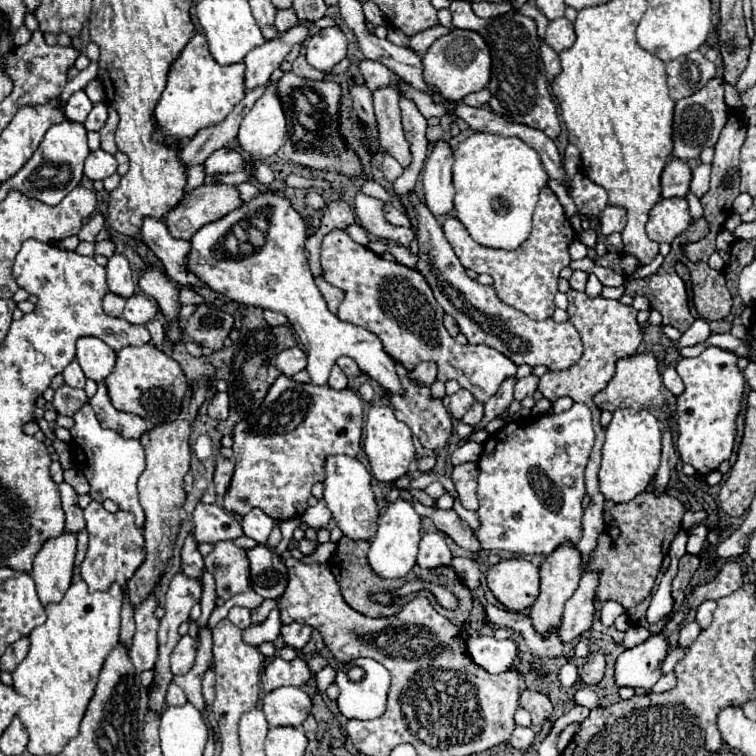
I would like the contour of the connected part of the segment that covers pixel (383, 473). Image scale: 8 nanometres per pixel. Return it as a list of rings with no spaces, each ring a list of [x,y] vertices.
[[[371,406],[365,422],[365,444],[363,444],[371,474],[379,482],[395,482],[403,474],[409,472],[409,462],[415,458],[415,446],[413,446],[413,434],[407,424],[399,422],[393,414],[391,406]]]

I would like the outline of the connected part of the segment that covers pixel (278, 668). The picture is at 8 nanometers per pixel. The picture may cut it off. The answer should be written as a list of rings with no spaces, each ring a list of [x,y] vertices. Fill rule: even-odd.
[[[277,656],[273,662],[265,666],[265,672],[261,676],[261,688],[265,692],[281,688],[281,686],[303,686],[311,678],[311,670],[301,658],[295,658],[291,662]]]

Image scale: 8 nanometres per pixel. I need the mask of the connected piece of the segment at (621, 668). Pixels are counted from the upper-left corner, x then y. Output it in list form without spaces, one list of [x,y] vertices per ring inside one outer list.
[[[655,634],[641,646],[627,648],[615,662],[615,684],[651,690],[661,678],[661,662],[667,656],[667,636]]]

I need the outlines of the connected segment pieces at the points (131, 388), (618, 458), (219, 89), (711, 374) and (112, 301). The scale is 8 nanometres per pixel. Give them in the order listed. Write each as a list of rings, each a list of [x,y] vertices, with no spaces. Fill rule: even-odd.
[[[153,344],[143,346],[125,346],[117,352],[117,364],[109,378],[105,378],[111,404],[129,414],[137,414],[153,424],[175,420],[181,412],[181,402],[185,392],[189,390],[185,372],[179,362],[155,348]]]
[[[621,408],[613,412],[613,420],[609,422],[605,434],[607,438],[603,444],[603,462],[599,468],[601,492],[609,502],[615,504],[629,502],[651,486],[651,480],[655,478],[655,472],[659,468],[659,460],[661,460],[659,422],[647,410],[629,414],[627,408]]]
[[[195,34],[181,50],[179,58],[169,66],[167,86],[153,110],[155,132],[151,140],[179,152],[199,130],[223,122],[237,102],[243,100],[245,90],[245,64],[217,64],[209,52],[207,38],[203,34]]]
[[[707,348],[703,350],[697,358],[683,358],[675,370],[681,376],[685,384],[685,392],[677,396],[677,450],[683,462],[693,464],[699,474],[709,474],[719,468],[721,462],[729,460],[733,452],[733,442],[735,442],[735,420],[741,408],[741,396],[745,388],[745,378],[741,370],[737,368],[737,356],[729,354],[727,350],[717,350],[717,348]]]
[[[107,294],[103,298],[103,310],[109,314],[109,316],[121,316],[123,314],[123,308],[125,308],[125,298],[117,296],[117,294]]]

